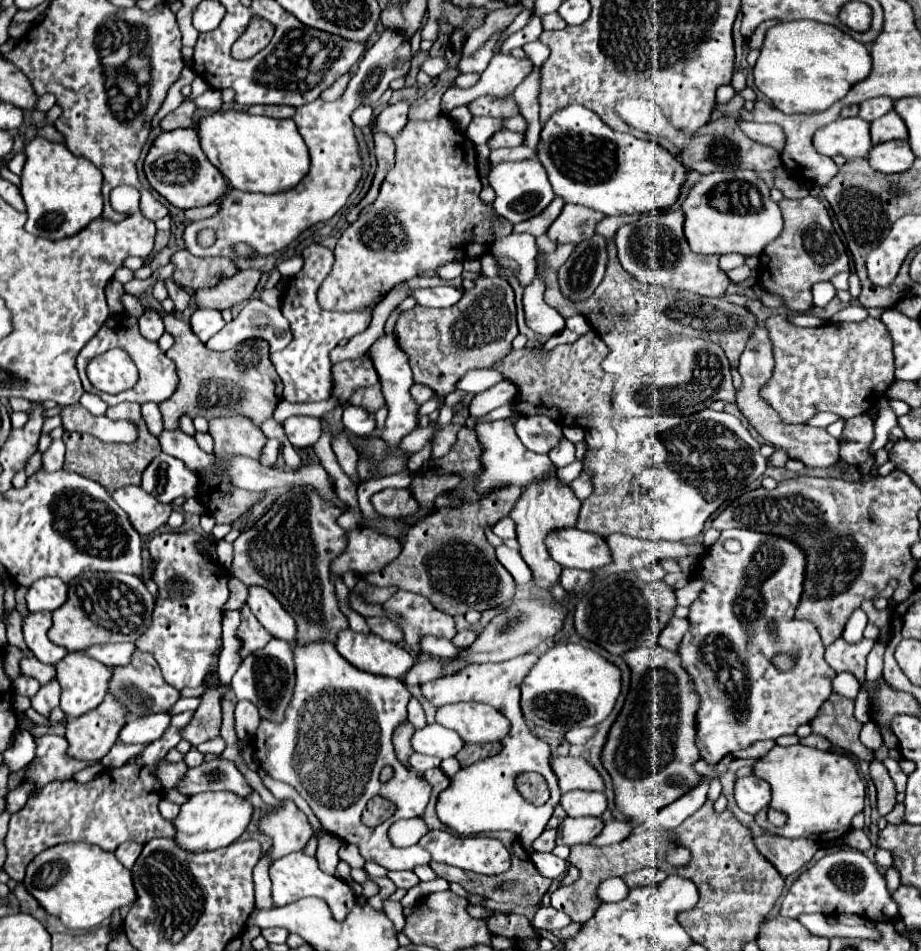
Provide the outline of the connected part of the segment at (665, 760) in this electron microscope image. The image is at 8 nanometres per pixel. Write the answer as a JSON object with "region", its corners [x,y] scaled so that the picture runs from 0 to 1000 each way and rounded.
{"region":[[[692,680],[687,685],[681,685],[676,689],[676,695],[685,703],[685,725],[672,754],[661,767],[659,779],[653,788],[653,802],[663,815],[670,853],[676,855],[687,870],[692,870],[700,863],[700,859],[711,857],[718,849],[731,844],[731,840],[737,840],[759,819],[759,815],[752,811],[752,802],[759,798],[752,767],[752,750],[757,750],[757,729],[752,727],[752,718],[737,697],[737,689],[733,689],[731,685],[724,685],[720,680]]]}

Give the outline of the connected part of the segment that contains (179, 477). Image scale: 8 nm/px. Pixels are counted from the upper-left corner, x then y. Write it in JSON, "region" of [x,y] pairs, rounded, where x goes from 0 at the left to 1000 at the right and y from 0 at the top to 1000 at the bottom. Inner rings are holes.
{"region":[[[179,476],[170,478],[155,495],[153,512],[175,529],[188,529],[192,523],[214,523],[216,502],[199,487]]]}

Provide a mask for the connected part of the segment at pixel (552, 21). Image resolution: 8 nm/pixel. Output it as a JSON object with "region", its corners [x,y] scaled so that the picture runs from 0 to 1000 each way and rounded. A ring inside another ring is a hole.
{"region":[[[600,14],[600,16],[592,16],[592,20],[590,20],[590,28],[596,30],[596,33],[605,33],[605,30],[616,28],[616,24],[613,24],[605,14]]]}

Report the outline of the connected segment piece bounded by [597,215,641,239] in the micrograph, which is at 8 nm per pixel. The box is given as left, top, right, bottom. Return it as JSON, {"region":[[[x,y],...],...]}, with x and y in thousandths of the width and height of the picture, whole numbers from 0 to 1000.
{"region":[[[668,226],[668,228],[657,228],[657,230],[653,230],[653,234],[648,234],[648,245],[657,247],[659,251],[666,251],[672,239],[676,239],[681,234],[687,234],[694,228],[696,226]]]}

